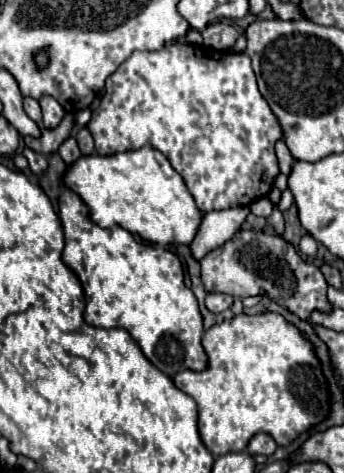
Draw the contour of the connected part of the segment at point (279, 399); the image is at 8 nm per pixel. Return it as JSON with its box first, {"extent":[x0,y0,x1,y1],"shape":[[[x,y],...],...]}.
{"extent":[173,312,327,456],"shape":[[[265,312],[261,316],[233,316],[231,320],[211,326],[203,334],[203,348],[207,354],[207,368],[203,372],[177,372],[173,376],[173,382],[179,390],[189,394],[197,402],[199,436],[213,456],[245,450],[249,438],[257,432],[267,432],[277,444],[287,446],[301,432],[305,432],[313,424],[319,424],[327,416],[327,390],[319,360],[313,354],[309,342],[299,334],[295,326],[289,326],[283,316],[271,312]]]}

